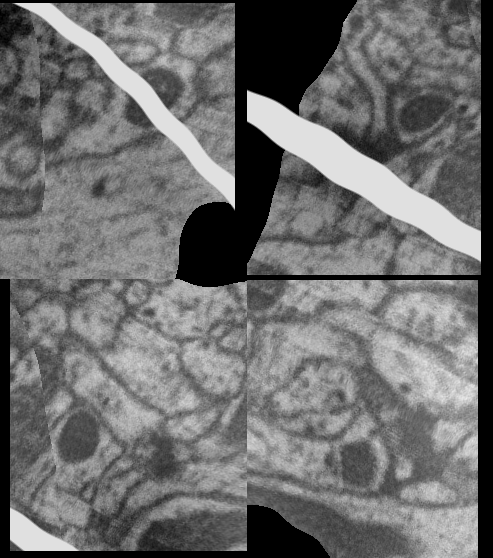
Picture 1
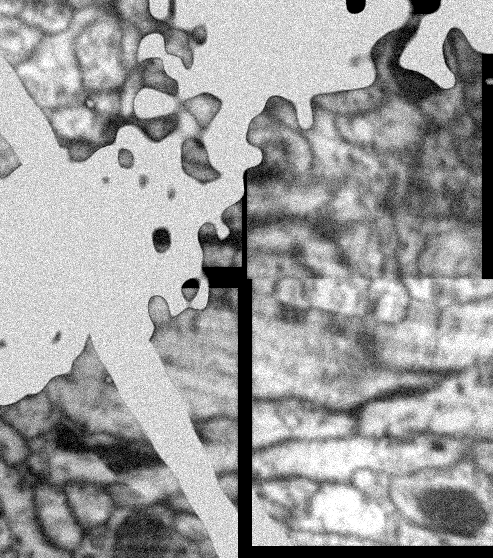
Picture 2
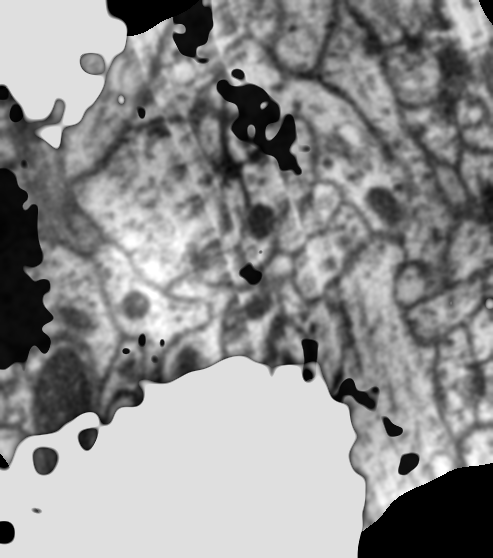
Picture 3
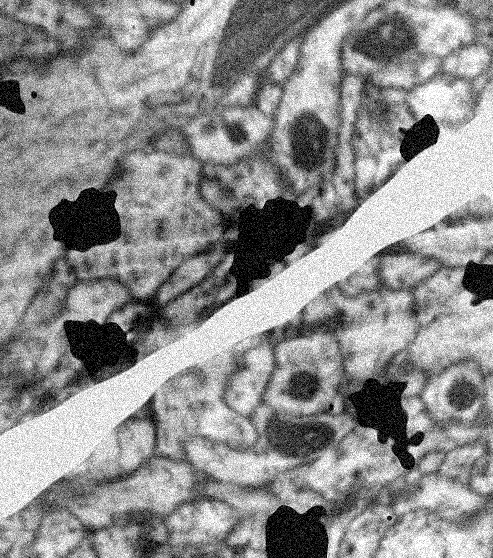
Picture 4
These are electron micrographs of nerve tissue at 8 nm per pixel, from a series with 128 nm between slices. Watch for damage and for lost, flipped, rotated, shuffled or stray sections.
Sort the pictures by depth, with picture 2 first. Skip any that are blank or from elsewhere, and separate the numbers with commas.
2, 3, 4, 1

